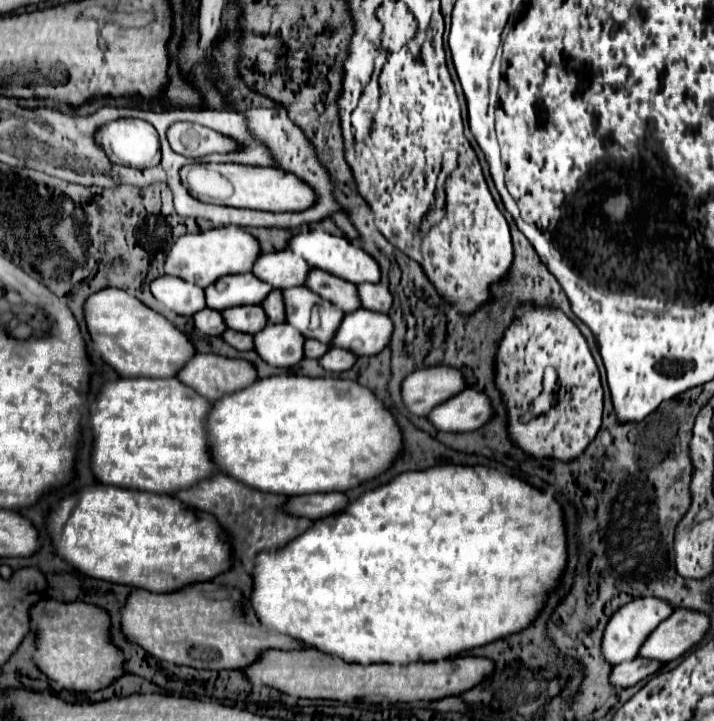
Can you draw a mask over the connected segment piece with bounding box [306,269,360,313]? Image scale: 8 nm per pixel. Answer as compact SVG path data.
M312 269L306 279L306 287L310 287L320 297L324 297L330 303L334 303L336 307L340 307L344 313L352 313L352 311L360 309L360 297L356 297L356 285L352 285L350 281L344 281L328 271Z

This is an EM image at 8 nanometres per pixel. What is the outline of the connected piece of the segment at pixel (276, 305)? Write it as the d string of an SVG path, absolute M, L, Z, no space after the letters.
M272 291L264 303L262 303L264 311L268 313L268 321L270 323L282 323L286 319L286 311L284 311L284 299L282 299L282 291Z

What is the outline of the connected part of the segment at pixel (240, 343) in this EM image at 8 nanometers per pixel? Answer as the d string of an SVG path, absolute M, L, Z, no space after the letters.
M228 329L224 335L224 341L228 341L234 349L238 351L250 351L254 349L252 345L252 335L250 333L240 333L240 331L234 331L234 329Z

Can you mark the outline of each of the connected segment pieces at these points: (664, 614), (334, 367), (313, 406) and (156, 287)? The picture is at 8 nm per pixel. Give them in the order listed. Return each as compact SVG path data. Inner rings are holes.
M640 597L630 601L628 605L620 607L610 623L606 625L604 631L604 641L602 641L602 653L606 657L606 661L610 661L612 665L618 665L622 661L634 659L640 651L640 647L644 645L646 637L664 621L672 615L672 607L668 605L668 601L656 601L656 597Z
M328 349L328 353L320 359L320 365L326 369L326 371L332 371L332 373L340 373L340 371L348 371L354 363L356 363L358 355L352 353L352 351L346 351L346 349Z
M274 375L214 401L208 417L208 445L222 473L254 489L292 497L316 491L348 491L382 475L402 455L404 439L396 417L368 387L356 381Z
M170 275L158 277L156 281L152 281L150 291L160 303L176 311L178 315L194 315L206 307L204 289L188 281L182 281L178 277L170 277Z

